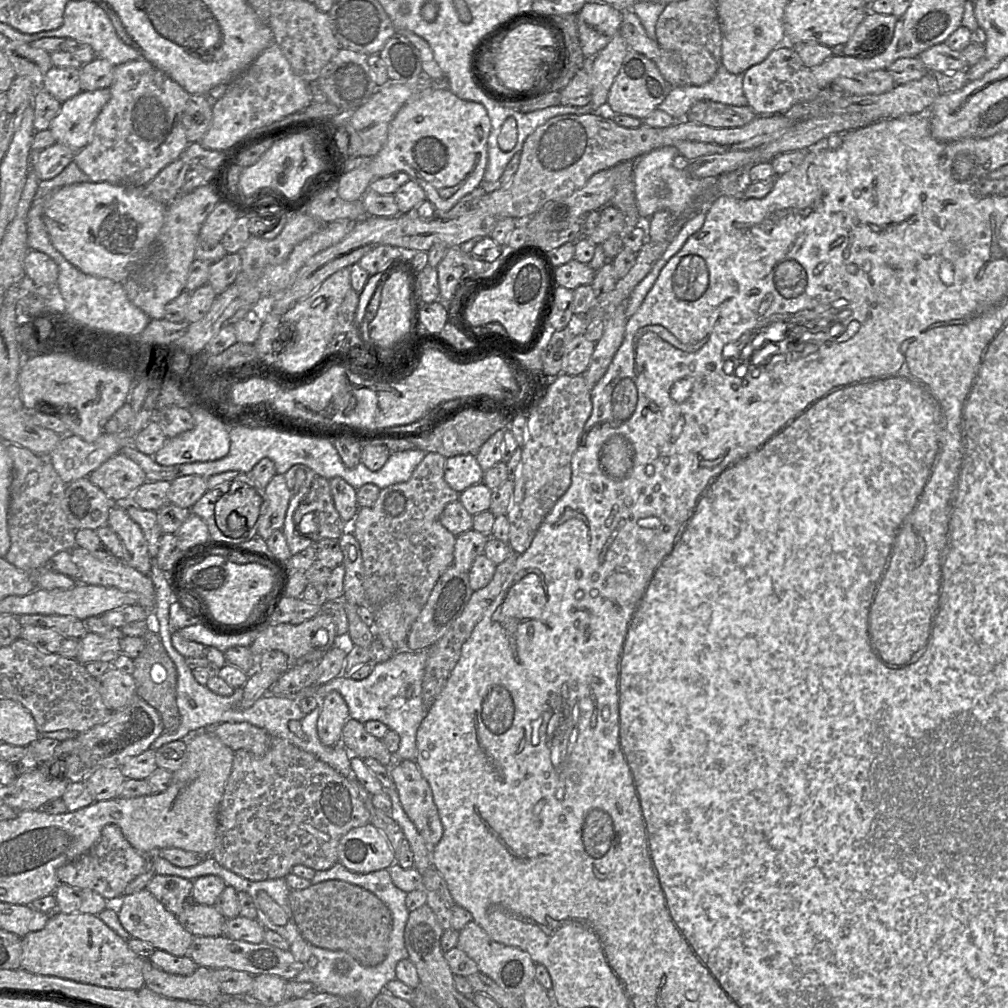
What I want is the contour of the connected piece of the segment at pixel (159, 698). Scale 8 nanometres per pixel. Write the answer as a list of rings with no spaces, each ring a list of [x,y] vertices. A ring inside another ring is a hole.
[[[153,624],[142,638],[145,643],[144,649],[137,658],[133,659],[134,671],[132,676],[136,683],[136,693],[159,712],[164,731],[174,732],[181,723],[181,716],[176,702],[178,680],[176,666],[165,650],[161,638],[155,631]]]

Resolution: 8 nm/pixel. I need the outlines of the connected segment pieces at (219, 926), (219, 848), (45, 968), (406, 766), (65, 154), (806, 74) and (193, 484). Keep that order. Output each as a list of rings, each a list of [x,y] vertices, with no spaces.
[[[194,902],[187,904],[177,919],[194,936],[220,936],[226,921],[215,906]]]
[[[272,736],[271,746],[262,757],[257,757],[251,752],[240,749],[234,752],[232,770],[225,784],[224,794],[218,812],[218,829],[212,856],[224,868],[247,878],[251,881],[262,881],[286,877],[293,866],[303,865],[318,870],[326,870],[332,867],[338,859],[338,844],[343,835],[352,828],[365,825],[370,822],[370,814],[359,798],[356,788],[352,783],[333,769],[330,765],[317,758],[314,754],[306,752],[287,740]]]
[[[54,911],[42,930],[22,938],[21,968],[77,982],[116,989],[140,989],[144,984],[144,958],[138,956],[98,915]]]
[[[402,760],[390,767],[389,774],[405,813],[428,847],[433,848],[442,838],[443,825],[432,790],[418,765],[412,760]]]
[[[55,143],[40,152],[32,153],[31,149],[31,170],[39,181],[50,180],[74,161],[77,152],[60,143]]]
[[[788,43],[781,44],[771,51],[761,63],[747,69],[743,73],[742,86],[748,106],[757,114],[757,116],[784,114],[797,103],[815,99],[820,92],[820,89],[811,74],[810,68],[803,64],[799,55]]]
[[[198,475],[181,476],[171,482],[168,502],[190,509],[207,490],[207,478]]]

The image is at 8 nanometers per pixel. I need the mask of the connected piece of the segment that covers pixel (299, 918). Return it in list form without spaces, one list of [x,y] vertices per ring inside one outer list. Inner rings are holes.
[[[326,880],[305,889],[291,890],[289,902],[299,932],[311,944],[329,950],[345,951],[365,967],[376,966],[386,958],[392,915],[389,908],[372,892],[349,882]]]

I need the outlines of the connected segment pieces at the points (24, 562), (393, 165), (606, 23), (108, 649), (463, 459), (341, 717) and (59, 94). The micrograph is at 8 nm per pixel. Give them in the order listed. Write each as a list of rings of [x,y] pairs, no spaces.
[[[7,444],[7,451],[13,463],[13,480],[7,514],[7,529],[11,544],[4,559],[16,568],[30,573],[39,588],[44,590],[72,588],[77,583],[75,579],[44,567],[56,553],[71,551],[77,546],[76,530],[69,523],[66,515],[66,484],[55,471],[48,457],[41,457],[17,444]]]
[[[445,85],[426,87],[411,97],[390,122],[388,136],[382,149],[366,164],[345,172],[337,184],[337,193],[346,201],[360,200],[372,181],[396,172],[405,172],[425,191],[438,212],[450,210],[461,198],[481,186],[488,163],[490,118],[485,107],[477,102],[457,97]]]
[[[589,1],[577,14],[578,36],[585,59],[592,59],[620,32],[622,12],[609,4]]]
[[[87,631],[79,639],[76,660],[85,665],[89,662],[102,661],[113,663],[121,652],[122,635],[106,638],[102,635]]]
[[[458,455],[446,459],[444,479],[458,493],[483,480],[484,471],[475,455]]]
[[[331,691],[321,700],[321,712],[317,720],[317,733],[321,743],[334,746],[342,742],[342,729],[349,717],[349,709],[342,695]]]
[[[52,67],[41,79],[41,87],[60,103],[82,91],[79,68]]]

